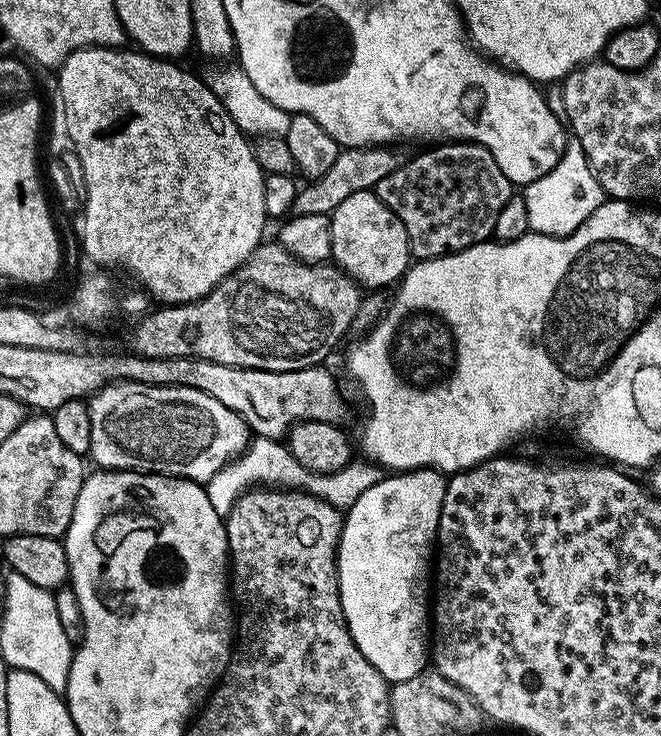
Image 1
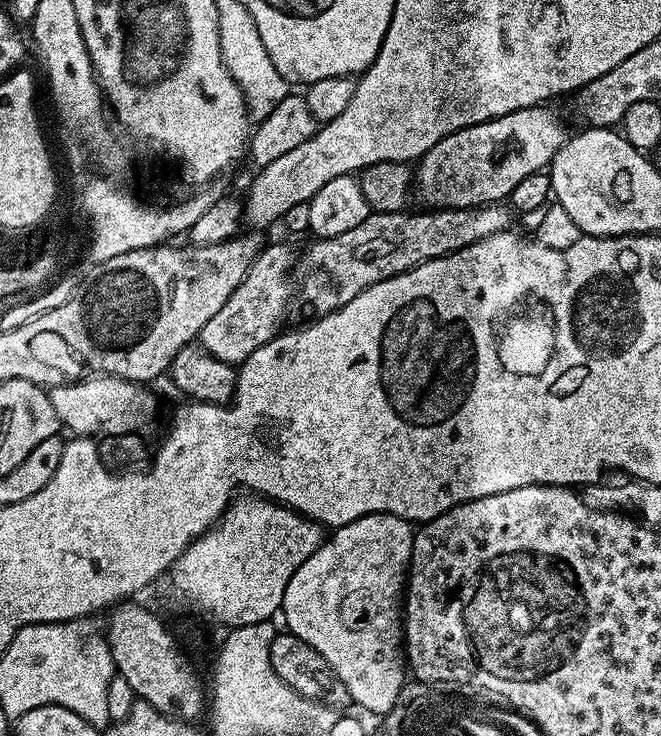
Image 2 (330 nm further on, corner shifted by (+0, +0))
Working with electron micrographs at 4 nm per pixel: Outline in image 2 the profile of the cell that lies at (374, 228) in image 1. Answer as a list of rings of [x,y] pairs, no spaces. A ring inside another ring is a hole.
[[[552,106],[514,110],[505,116],[466,126],[439,140],[418,161],[414,188],[420,192],[421,205],[442,208],[479,208],[509,199],[522,178],[549,167],[570,135]]]

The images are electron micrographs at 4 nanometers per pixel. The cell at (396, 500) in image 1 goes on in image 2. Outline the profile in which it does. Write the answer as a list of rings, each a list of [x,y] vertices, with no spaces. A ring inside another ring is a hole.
[[[372,512],[335,529],[298,570],[286,586],[282,617],[287,631],[299,640],[314,646],[346,686],[349,697],[357,700],[368,712],[389,712],[406,683],[406,645],[404,643],[404,614],[406,585],[412,563],[414,528],[409,521],[389,512]]]

